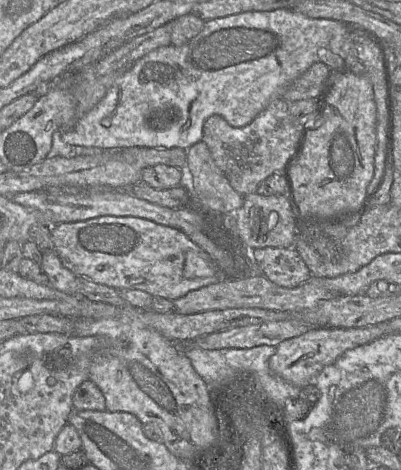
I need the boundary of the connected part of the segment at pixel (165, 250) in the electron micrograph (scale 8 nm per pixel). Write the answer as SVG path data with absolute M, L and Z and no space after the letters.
M100 216L51 225L53 251L76 276L114 289L137 289L176 300L224 276L210 256L182 231L131 216Z

